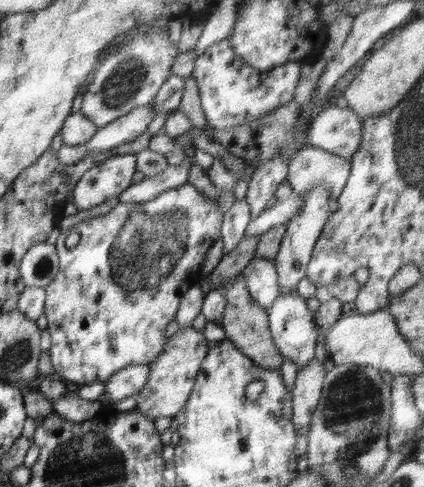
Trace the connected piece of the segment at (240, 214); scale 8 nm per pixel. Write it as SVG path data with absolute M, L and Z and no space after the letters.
M245 199L236 200L224 213L221 237L224 239L224 253L230 253L242 241L250 223L250 205Z

